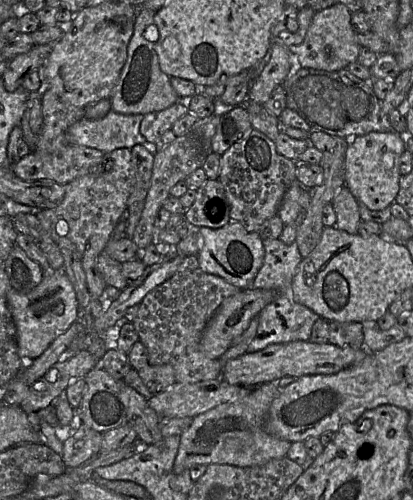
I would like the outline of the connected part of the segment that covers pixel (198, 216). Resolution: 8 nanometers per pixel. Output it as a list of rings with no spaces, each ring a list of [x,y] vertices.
[[[207,179],[196,190],[193,204],[184,211],[184,219],[196,227],[218,229],[229,222],[230,205],[218,179]]]

